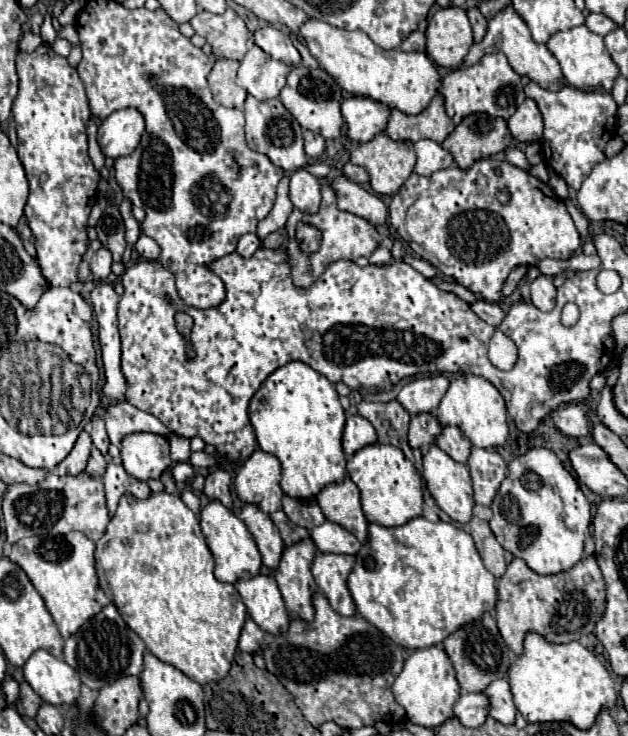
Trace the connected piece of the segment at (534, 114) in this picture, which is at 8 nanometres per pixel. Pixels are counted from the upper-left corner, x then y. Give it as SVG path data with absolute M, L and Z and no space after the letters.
M526 98L508 118L508 128L518 142L530 144L542 140L542 114L532 98Z

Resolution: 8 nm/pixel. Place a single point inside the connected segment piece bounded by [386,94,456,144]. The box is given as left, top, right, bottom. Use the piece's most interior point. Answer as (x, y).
(433, 122)

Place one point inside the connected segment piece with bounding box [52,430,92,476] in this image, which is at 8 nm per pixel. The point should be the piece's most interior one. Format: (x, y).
(75, 462)

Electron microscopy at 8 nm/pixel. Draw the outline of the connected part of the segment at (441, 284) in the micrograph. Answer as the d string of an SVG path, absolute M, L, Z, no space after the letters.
M432 278L430 279L430 281L433 284L436 284L436 286L438 286L438 288L440 288L441 290L452 292L469 304L473 304L477 301L475 295L469 289L464 288L458 283L448 283L443 278Z

